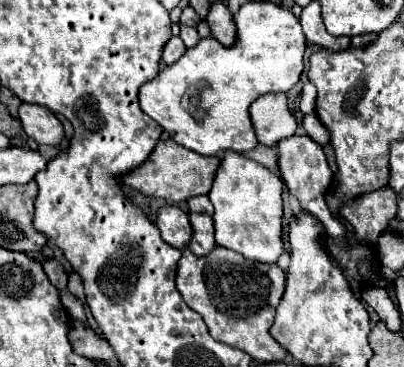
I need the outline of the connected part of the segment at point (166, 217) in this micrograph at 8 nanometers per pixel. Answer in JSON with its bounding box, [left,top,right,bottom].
[157,205,193,249]

